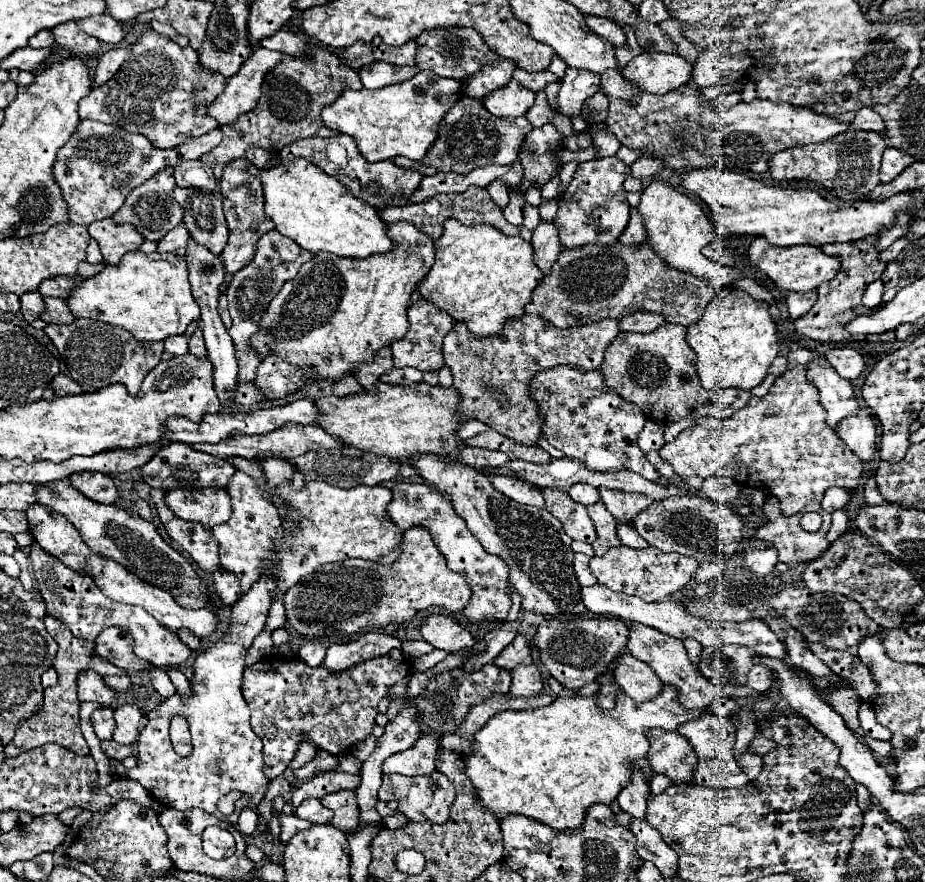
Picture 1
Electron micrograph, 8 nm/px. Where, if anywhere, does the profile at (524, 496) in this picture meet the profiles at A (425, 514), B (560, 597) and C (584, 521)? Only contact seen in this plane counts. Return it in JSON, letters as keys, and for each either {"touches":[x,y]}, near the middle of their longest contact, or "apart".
{"A":"apart","B":{"touches":[511,498]},"C":{"touches":[542,496]}}

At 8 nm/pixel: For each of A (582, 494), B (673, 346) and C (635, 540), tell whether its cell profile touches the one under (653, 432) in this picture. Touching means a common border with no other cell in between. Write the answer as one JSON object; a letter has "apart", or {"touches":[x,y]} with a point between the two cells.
{"A":"apart","B":{"touches":[656,422]},"C":"apart"}

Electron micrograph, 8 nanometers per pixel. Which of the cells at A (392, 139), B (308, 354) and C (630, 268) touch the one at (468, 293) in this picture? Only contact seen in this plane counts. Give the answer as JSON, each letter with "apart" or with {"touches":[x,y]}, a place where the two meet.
{"A":"apart","B":{"touches":[431,265]},"C":{"touches":[532,292]}}

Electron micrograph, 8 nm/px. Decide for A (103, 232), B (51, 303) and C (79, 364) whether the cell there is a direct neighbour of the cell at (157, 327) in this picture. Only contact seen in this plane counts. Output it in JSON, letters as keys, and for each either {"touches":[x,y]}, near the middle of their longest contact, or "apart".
{"A":{"touches":[121,257]},"B":{"touches":[69,309]},"C":{"touches":[120,327]}}

